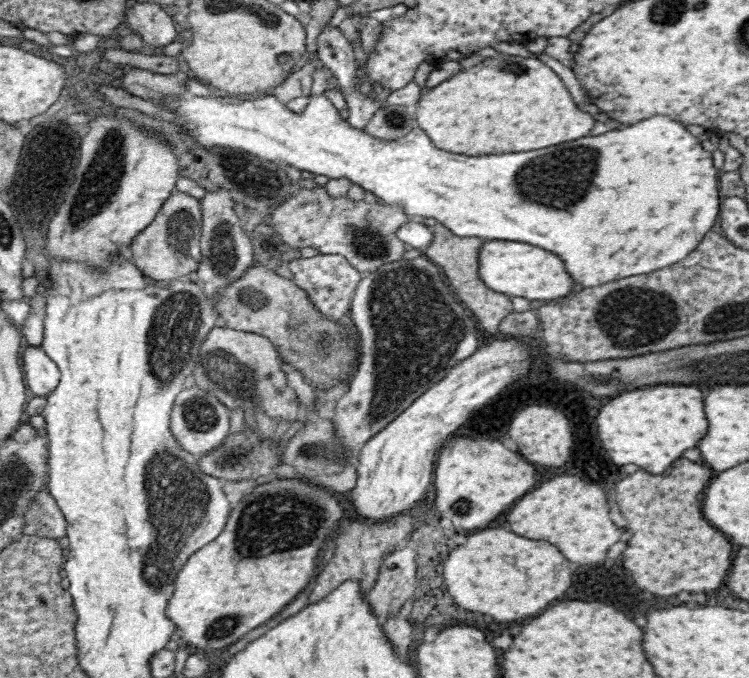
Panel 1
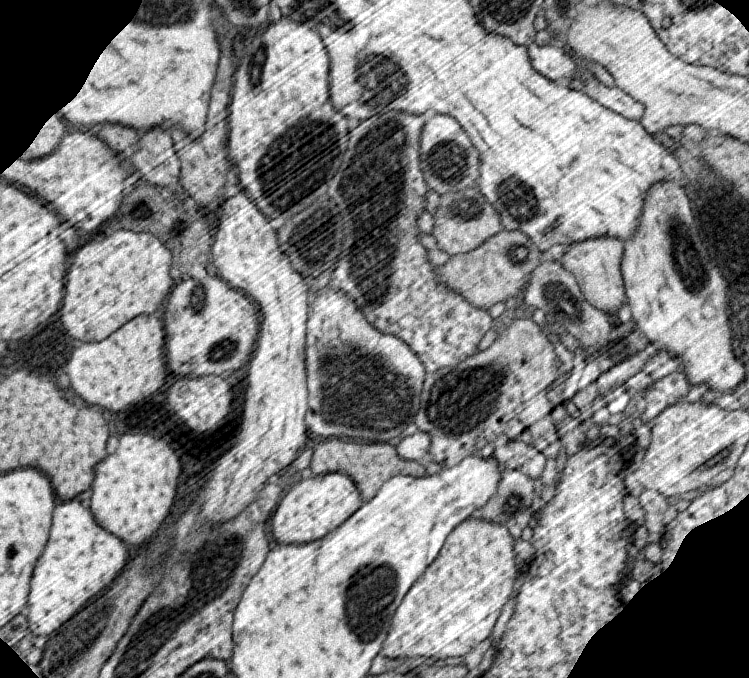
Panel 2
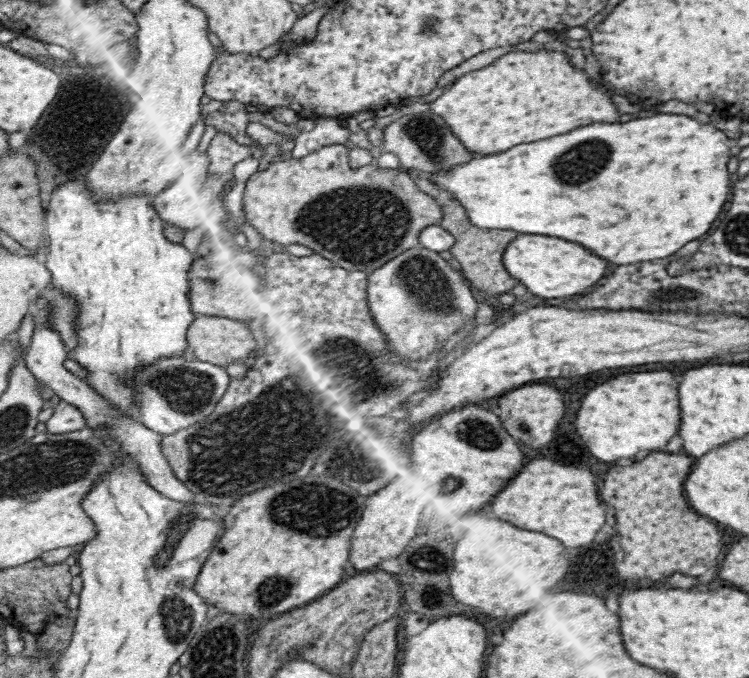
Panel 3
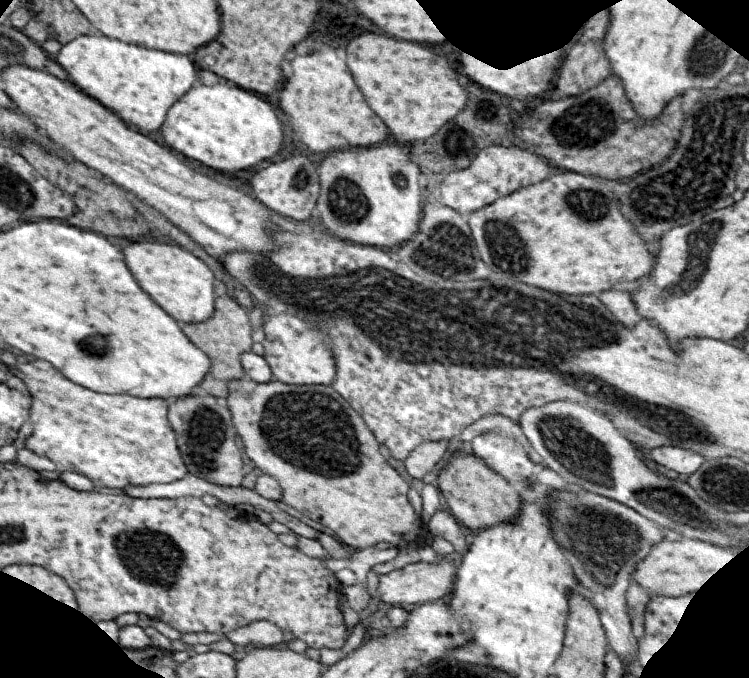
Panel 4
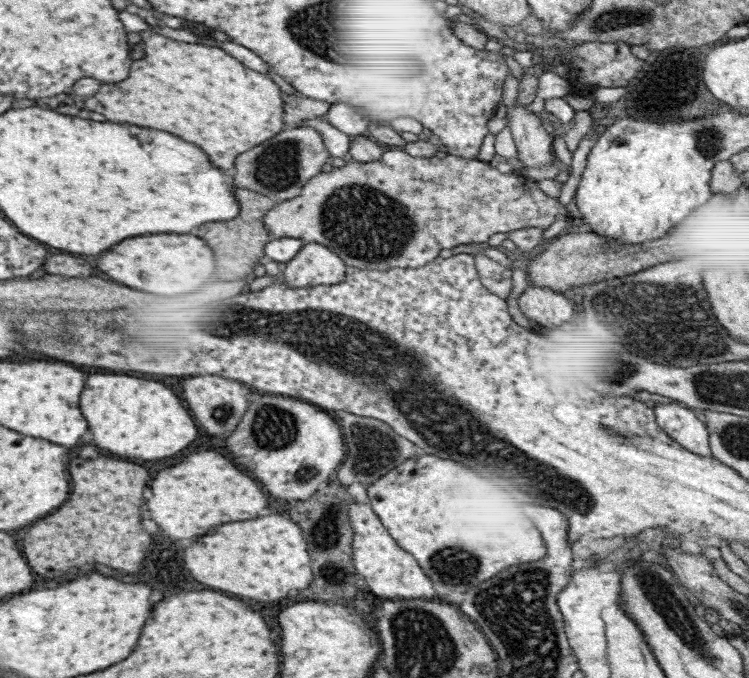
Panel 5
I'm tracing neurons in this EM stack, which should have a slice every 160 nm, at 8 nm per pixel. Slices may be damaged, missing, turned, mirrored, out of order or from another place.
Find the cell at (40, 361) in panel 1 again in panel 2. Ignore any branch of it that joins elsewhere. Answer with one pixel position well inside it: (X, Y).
(551, 62)

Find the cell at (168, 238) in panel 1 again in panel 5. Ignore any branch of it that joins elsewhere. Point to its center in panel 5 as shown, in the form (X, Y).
(534, 148)

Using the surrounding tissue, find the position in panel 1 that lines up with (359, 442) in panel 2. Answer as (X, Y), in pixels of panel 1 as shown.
(462, 282)

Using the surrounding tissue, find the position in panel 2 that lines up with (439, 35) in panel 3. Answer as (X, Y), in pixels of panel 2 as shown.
(554, 588)

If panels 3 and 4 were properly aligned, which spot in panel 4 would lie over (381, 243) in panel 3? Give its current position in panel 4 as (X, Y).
(312, 406)

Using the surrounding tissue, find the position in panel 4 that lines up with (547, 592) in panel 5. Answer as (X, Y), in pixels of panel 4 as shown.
(664, 239)

